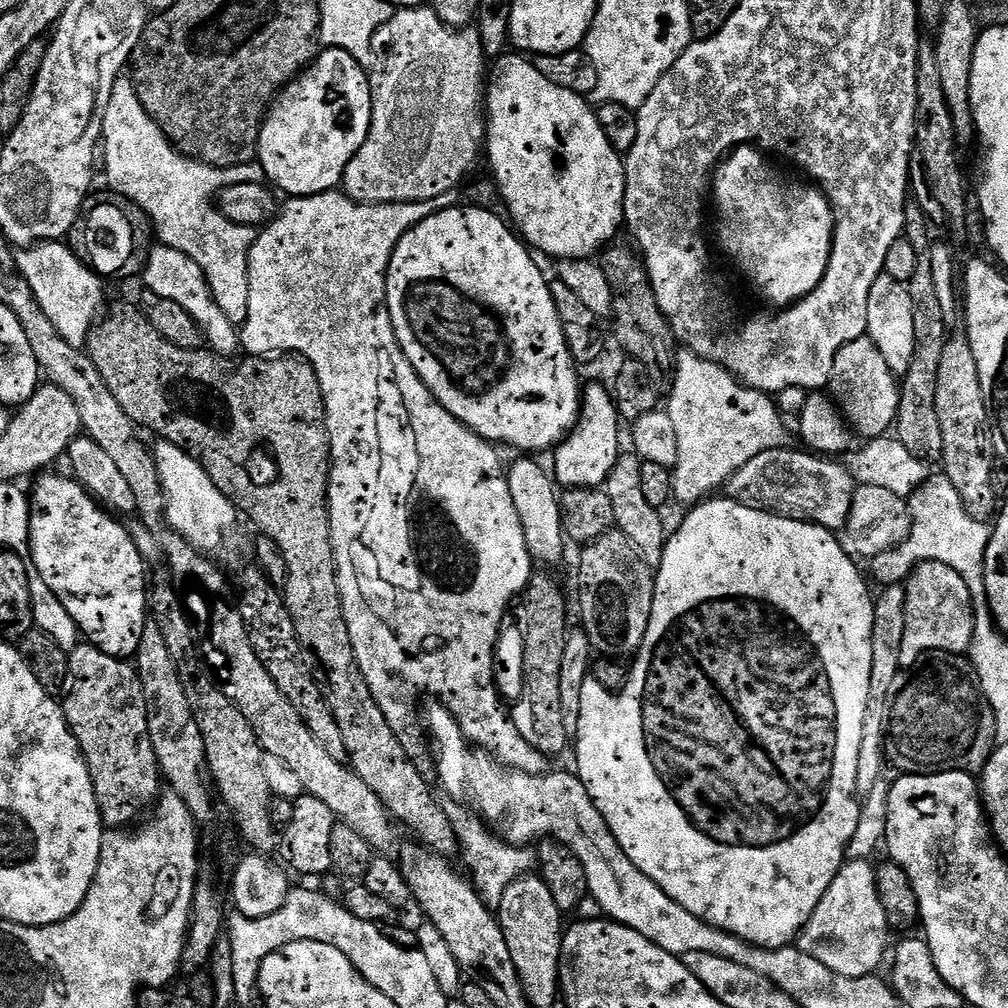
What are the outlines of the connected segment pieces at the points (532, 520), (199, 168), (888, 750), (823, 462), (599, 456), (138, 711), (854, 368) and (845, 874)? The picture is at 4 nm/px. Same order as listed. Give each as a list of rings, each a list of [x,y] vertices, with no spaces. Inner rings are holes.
[[[520,458],[506,468],[510,498],[514,498],[514,510],[522,522],[526,534],[526,546],[533,561],[544,564],[556,564],[564,556],[566,537],[560,521],[560,497],[553,477],[539,464],[536,458]]]
[[[128,78],[114,82],[110,106],[106,106],[102,164],[103,160],[104,172],[108,175],[107,187],[133,200],[142,211],[148,213],[155,235],[163,247],[178,250],[198,262],[214,294],[214,302],[222,306],[222,314],[226,314],[232,324],[243,325],[250,310],[248,259],[258,232],[250,226],[227,220],[214,203],[214,197],[221,188],[244,184],[253,179],[253,165],[211,168],[199,160],[189,160],[173,148],[150,114],[146,114]]]
[[[926,652],[923,656],[920,656],[912,663],[909,668],[901,670],[898,674],[898,678],[894,678],[894,686],[890,686],[890,698],[886,702],[886,718],[888,719],[884,723],[884,758],[885,761],[889,765],[892,764],[897,769],[895,770],[897,773],[903,774],[905,776],[922,776],[925,774],[931,774],[933,772],[970,772],[973,774],[980,774],[983,773],[984,768],[988,765],[988,759],[992,757],[992,753],[996,751],[998,745],[996,743],[996,719],[994,718],[994,710],[990,706],[990,702],[986,698],[986,694],[982,690],[982,686],[980,685],[980,679],[976,676],[976,668],[972,664],[971,659],[967,655],[958,653],[958,652]]]
[[[795,446],[787,448],[775,448],[766,450],[762,454],[750,458],[746,466],[742,466],[731,476],[733,494],[742,494],[744,498],[751,501],[763,503],[767,507],[773,507],[784,515],[793,515],[798,522],[817,524],[825,528],[827,532],[843,533],[848,527],[848,515],[852,499],[858,487],[852,473],[848,471],[843,463],[835,464],[835,459],[824,454],[817,454],[811,450],[799,452]]]
[[[589,383],[582,392],[580,415],[576,424],[564,439],[555,445],[555,483],[565,489],[598,488],[604,485],[608,481],[610,470],[614,470],[614,462],[620,457],[618,428],[621,423],[611,391],[601,384]]]
[[[87,642],[68,653],[64,717],[90,770],[100,816],[112,830],[124,830],[139,821],[162,792],[162,773],[154,746],[150,746],[148,705],[140,676],[127,659],[106,654]]]
[[[867,334],[854,342],[846,342],[846,346],[838,350],[834,358],[830,396],[851,431],[864,436],[860,438],[875,438],[893,431],[900,405],[900,384],[890,366],[886,366],[886,358],[878,354],[878,346],[874,346]]]
[[[848,860],[838,870],[830,890],[822,894],[818,910],[810,914],[806,926],[798,937],[798,947],[810,958],[818,958],[822,966],[846,978],[871,976],[884,960],[888,948],[890,929],[878,898],[876,869],[868,860]]]

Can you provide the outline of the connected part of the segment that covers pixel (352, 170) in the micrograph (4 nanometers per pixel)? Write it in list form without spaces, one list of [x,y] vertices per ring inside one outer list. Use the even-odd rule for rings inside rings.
[[[430,6],[419,8],[401,8],[393,11],[388,21],[374,34],[372,39],[372,121],[366,134],[366,142],[350,158],[342,177],[342,191],[345,196],[360,204],[405,204],[429,200],[439,196],[448,196],[451,188],[459,189],[462,181],[473,171],[472,163],[481,159],[482,149],[486,144],[486,57],[480,41],[480,33],[475,27],[451,28]]]

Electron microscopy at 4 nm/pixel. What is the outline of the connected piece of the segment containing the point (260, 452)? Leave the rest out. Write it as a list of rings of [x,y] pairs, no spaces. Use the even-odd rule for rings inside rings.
[[[135,303],[132,304],[116,304],[112,309],[109,307],[108,316],[107,312],[101,315],[92,325],[92,331],[88,333],[86,351],[94,362],[94,366],[98,366],[98,374],[102,374],[102,382],[106,382],[106,386],[110,386],[110,394],[114,394],[114,398],[118,398],[118,406],[122,406],[122,410],[126,410],[128,417],[137,426],[157,432],[161,441],[178,446],[186,455],[193,456],[206,470],[210,482],[214,482],[216,489],[235,506],[237,513],[244,515],[245,512],[260,527],[259,531],[263,535],[274,538],[274,542],[278,542],[282,555],[286,557],[286,570],[288,571],[288,577],[282,586],[284,601],[290,610],[290,618],[294,618],[294,630],[298,634],[300,647],[312,661],[312,673],[318,682],[318,690],[322,690],[322,698],[326,698],[326,706],[330,706],[330,714],[334,714],[334,722],[338,722],[338,730],[342,730],[342,742],[346,742],[346,754],[348,755],[347,763],[352,771],[358,774],[358,778],[362,778],[362,782],[366,782],[366,786],[370,786],[370,790],[374,790],[374,794],[378,794],[378,798],[386,806],[393,821],[402,826],[405,824],[416,835],[413,837],[431,852],[436,852],[445,858],[452,858],[452,855],[455,857],[460,851],[460,844],[456,841],[456,831],[448,818],[445,805],[442,806],[436,801],[436,796],[432,793],[427,778],[420,773],[421,765],[412,760],[410,754],[406,754],[406,746],[402,746],[402,742],[398,742],[398,734],[394,734],[394,730],[390,730],[390,722],[386,722],[386,714],[382,714],[382,706],[378,706],[378,702],[374,702],[374,694],[370,694],[370,686],[366,686],[366,678],[354,658],[354,646],[350,642],[350,630],[346,626],[346,618],[342,610],[342,598],[336,573],[336,555],[332,545],[332,531],[328,517],[328,476],[332,472],[332,447],[328,437],[328,419],[324,413],[324,395],[314,366],[308,360],[295,354],[276,354],[271,358],[245,355],[244,360],[236,360],[237,358],[222,356],[211,350],[174,346],[174,342],[162,338],[162,334],[158,334],[158,330],[154,330],[152,323],[144,317],[143,311]]]

